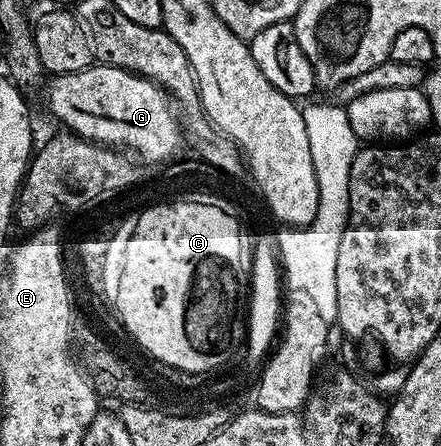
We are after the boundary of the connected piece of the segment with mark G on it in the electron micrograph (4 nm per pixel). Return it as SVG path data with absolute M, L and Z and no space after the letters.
M91 65L76 73L53 76L45 84L45 95L51 113L63 123L61 126L67 132L74 132L79 138L87 139L91 143L113 149L125 149L131 156L139 155L144 162L158 163L157 165L173 160L177 156L174 154L184 147L184 127L170 108L172 100L169 94L154 80L135 75L133 71L125 71L119 67Z

